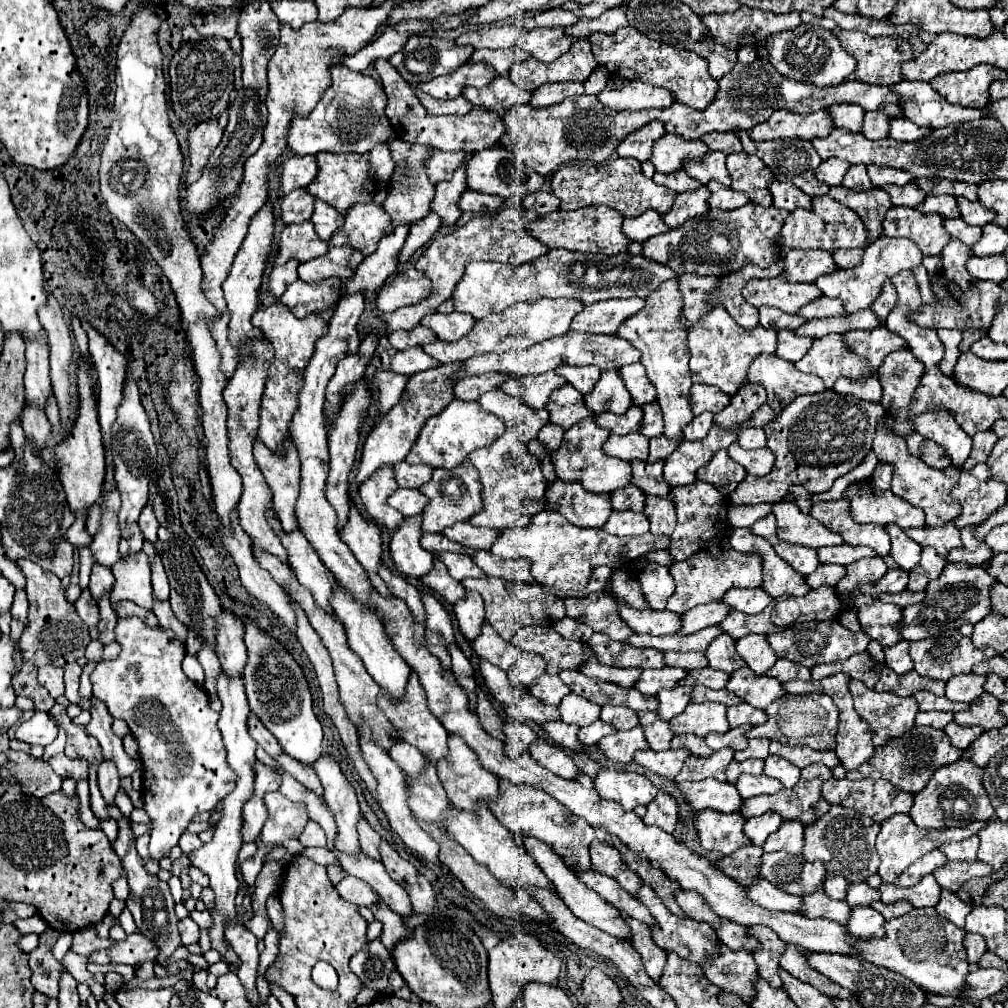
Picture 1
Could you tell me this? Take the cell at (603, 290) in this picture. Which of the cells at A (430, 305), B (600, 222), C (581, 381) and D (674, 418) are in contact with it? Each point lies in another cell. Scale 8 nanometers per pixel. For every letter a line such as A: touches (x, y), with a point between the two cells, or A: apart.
A: touches (494, 261)
B: touches (587, 252)
C: apart
D: touches (660, 287)

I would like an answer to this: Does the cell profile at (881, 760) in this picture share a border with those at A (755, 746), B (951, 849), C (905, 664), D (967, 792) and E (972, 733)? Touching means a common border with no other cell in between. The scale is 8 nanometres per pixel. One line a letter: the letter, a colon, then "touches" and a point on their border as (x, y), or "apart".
A: apart
B: apart
C: apart
D: touches (937, 771)
E: touches (950, 741)

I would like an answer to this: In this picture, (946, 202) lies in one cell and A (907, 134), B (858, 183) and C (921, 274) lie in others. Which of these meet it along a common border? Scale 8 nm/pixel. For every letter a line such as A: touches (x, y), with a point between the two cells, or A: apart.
A: apart
B: apart
C: apart

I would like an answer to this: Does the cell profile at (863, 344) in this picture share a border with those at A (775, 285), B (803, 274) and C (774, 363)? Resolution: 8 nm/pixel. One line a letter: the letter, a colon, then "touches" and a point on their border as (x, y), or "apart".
A: apart
B: apart
C: apart

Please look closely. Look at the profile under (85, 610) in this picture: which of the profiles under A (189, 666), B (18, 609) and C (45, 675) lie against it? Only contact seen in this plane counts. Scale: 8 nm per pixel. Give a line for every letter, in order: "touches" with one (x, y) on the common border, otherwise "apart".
A: apart
B: apart
C: apart

